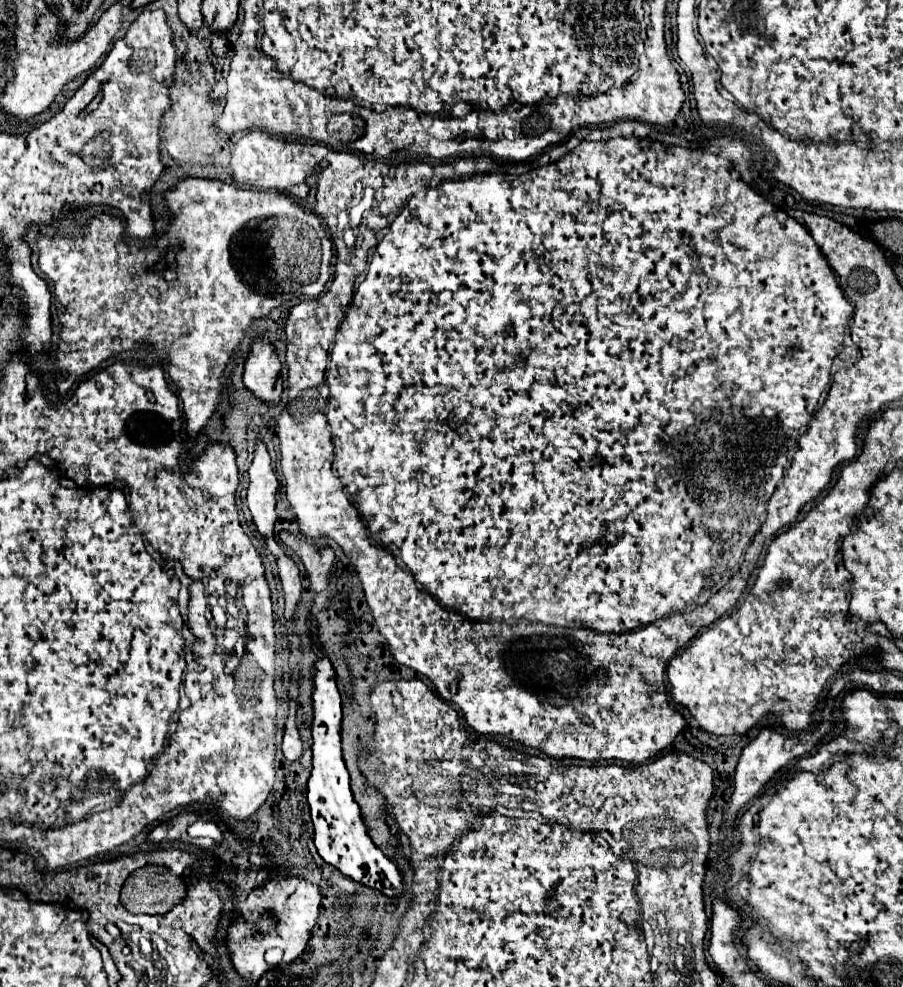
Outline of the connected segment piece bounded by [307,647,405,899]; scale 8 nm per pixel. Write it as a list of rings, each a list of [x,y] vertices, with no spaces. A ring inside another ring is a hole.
[[[317,647],[317,661],[315,661],[315,691],[313,691],[313,709],[315,709],[315,721],[313,721],[313,771],[309,777],[309,809],[313,819],[313,841],[317,847],[317,853],[337,867],[343,875],[351,877],[353,881],[359,881],[367,887],[379,889],[383,895],[397,899],[405,891],[403,877],[393,861],[389,861],[371,841],[367,835],[359,805],[353,801],[353,793],[349,787],[349,773],[343,763],[341,753],[341,697],[337,691],[337,681],[333,677],[331,661],[321,653],[321,647]]]

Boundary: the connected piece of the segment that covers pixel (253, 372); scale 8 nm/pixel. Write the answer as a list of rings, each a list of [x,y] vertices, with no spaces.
[[[255,339],[245,361],[243,385],[265,405],[277,405],[281,401],[281,363],[269,339]]]

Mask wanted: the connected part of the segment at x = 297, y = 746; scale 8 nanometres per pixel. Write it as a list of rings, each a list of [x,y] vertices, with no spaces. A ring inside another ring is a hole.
[[[287,721],[285,725],[285,735],[283,735],[283,755],[289,759],[289,761],[297,761],[303,753],[303,741],[299,737],[299,731],[297,731],[297,725],[295,721]]]

